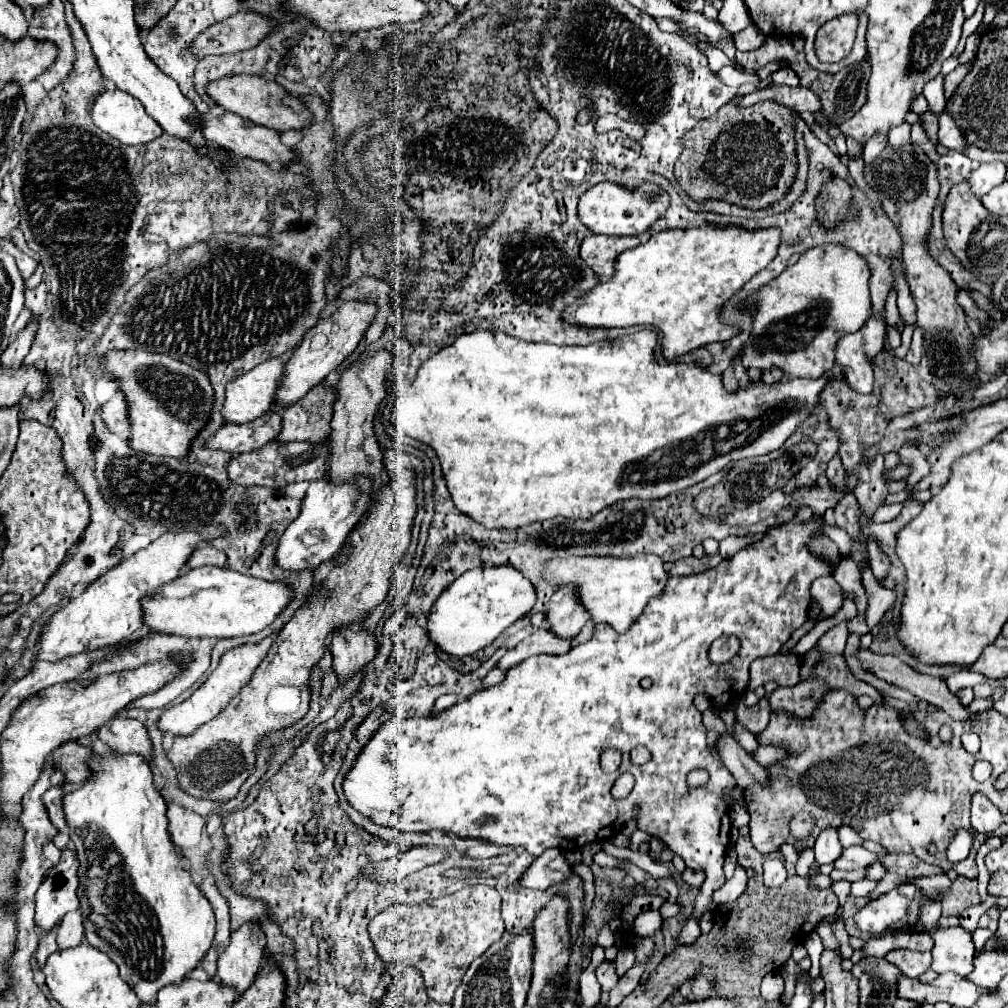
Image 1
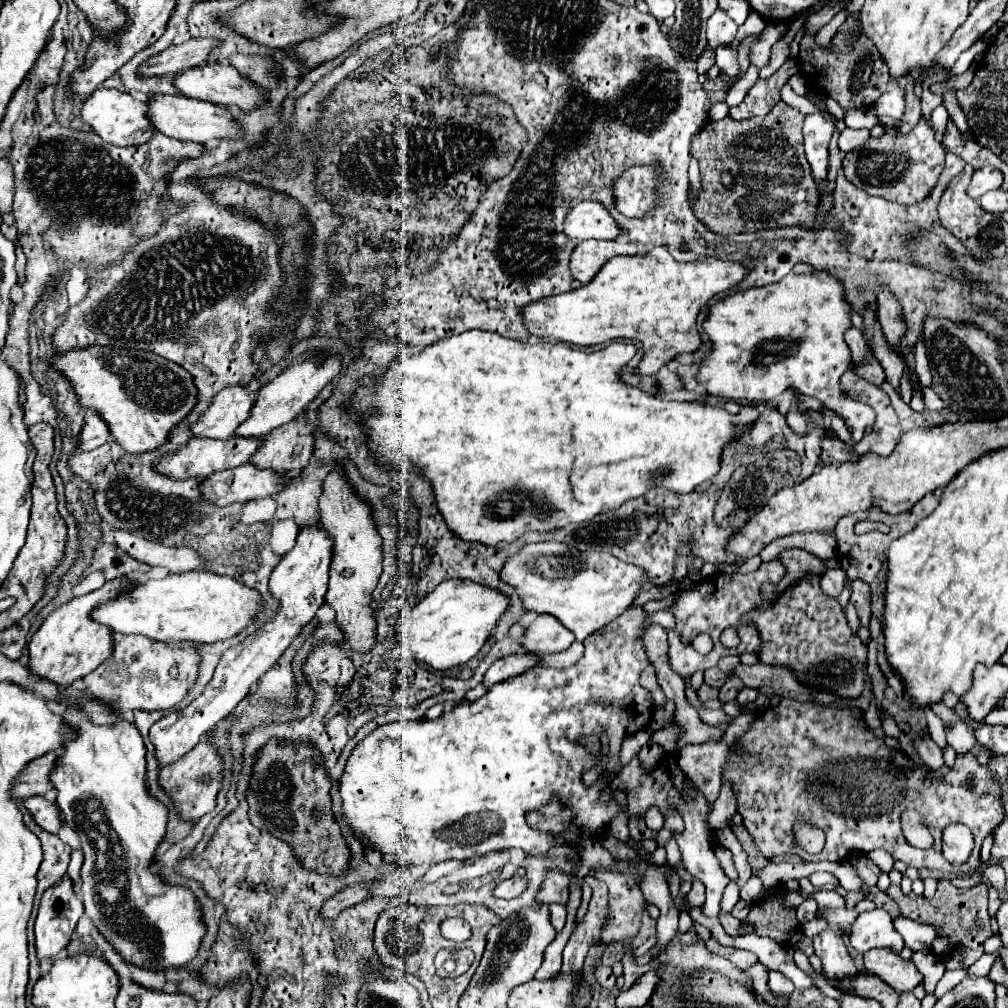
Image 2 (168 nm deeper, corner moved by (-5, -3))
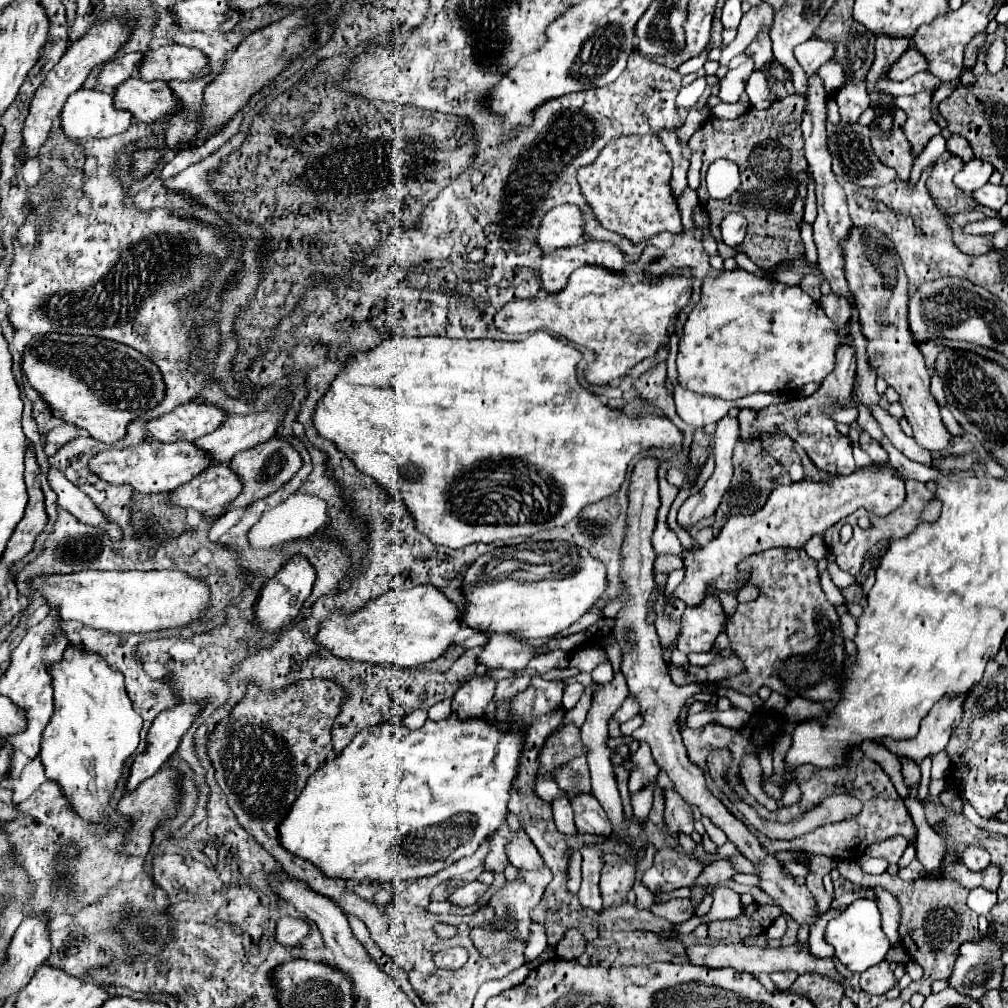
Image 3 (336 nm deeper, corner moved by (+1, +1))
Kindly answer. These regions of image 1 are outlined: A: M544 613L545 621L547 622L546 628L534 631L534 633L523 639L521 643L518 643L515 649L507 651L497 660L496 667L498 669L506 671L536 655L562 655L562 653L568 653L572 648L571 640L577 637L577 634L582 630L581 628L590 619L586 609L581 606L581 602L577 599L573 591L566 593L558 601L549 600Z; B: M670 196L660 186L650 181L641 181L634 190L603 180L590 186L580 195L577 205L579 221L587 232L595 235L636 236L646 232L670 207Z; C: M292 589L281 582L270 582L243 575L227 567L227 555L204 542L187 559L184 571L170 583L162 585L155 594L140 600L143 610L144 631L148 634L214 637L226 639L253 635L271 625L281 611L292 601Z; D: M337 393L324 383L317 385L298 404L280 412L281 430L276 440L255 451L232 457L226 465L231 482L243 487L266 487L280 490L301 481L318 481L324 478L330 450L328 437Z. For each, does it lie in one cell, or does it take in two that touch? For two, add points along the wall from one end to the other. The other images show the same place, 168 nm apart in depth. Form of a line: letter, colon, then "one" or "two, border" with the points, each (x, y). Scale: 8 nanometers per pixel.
A: two, border (546, 628), (556, 636), (567, 637), (570, 640)
B: one
C: two, border (226, 567), (201, 565), (184, 571)
D: two, border (276, 439), (278, 442), (308, 441), (311, 443), (327, 440)

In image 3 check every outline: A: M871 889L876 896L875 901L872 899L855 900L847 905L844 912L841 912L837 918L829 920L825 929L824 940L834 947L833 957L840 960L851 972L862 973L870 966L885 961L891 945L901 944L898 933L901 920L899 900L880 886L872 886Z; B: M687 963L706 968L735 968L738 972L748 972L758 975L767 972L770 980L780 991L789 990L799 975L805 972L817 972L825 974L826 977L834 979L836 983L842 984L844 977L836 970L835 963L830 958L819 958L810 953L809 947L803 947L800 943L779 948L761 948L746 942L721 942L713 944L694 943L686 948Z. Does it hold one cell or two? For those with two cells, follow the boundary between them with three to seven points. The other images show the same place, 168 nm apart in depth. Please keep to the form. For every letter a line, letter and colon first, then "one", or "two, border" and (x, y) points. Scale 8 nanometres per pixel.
A: two, border (875, 901), (874, 903), (879, 910), (881, 930), (891, 944)
B: two, border (769, 974), (772, 971), (795, 971), (798, 975)

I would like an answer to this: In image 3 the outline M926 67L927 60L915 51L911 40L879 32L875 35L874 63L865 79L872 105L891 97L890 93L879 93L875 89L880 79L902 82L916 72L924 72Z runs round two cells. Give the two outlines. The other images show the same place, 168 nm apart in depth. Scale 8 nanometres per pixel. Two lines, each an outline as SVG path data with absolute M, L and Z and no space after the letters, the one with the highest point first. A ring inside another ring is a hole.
M879 32L875 35L875 57L872 67L867 72L865 83L867 84L872 105L878 105L879 101L891 97L890 93L879 93L875 89L880 79L885 79L885 72L891 68L898 57L906 52L911 40L904 37L894 37Z
M910 43L906 52L903 52L902 56L898 57L898 60L895 60L894 64L891 64L891 68L887 69L885 79L902 82L902 80L910 78L916 72L924 72L926 67L927 60L923 59Z

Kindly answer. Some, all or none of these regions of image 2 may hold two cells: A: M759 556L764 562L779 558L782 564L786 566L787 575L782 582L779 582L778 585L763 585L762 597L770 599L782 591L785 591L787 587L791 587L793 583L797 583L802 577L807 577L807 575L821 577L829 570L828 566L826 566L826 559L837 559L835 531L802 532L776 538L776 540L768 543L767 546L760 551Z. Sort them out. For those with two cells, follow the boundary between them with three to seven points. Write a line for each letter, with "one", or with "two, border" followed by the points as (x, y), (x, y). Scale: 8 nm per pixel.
A: two, border (778, 557), (785, 549), (799, 547), (825, 559)

